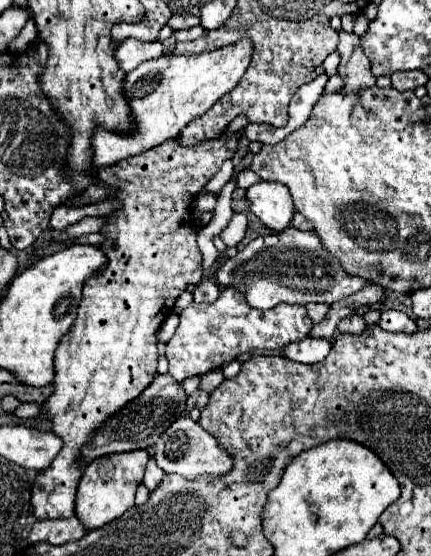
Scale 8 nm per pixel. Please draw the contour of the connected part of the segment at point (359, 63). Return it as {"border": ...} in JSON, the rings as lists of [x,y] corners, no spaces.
{"border":[[[340,30],[338,34],[340,34],[340,42],[338,42],[336,52],[342,58],[338,66],[338,74],[344,80],[344,86],[340,92],[358,94],[366,88],[372,88],[376,84],[376,78],[370,72],[370,60],[362,52],[358,36],[354,32],[346,34],[344,30]]]}

